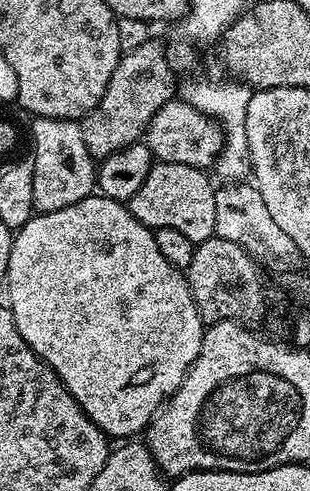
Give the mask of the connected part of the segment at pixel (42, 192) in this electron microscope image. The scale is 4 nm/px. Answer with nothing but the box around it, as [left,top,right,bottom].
[31,116,97,213]

